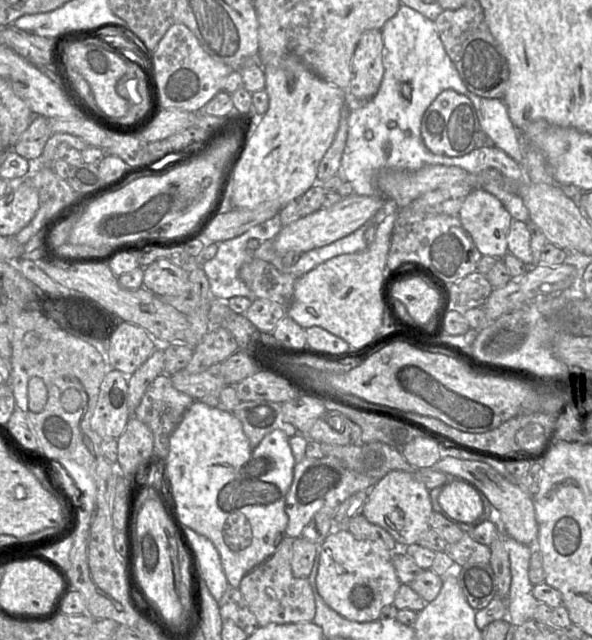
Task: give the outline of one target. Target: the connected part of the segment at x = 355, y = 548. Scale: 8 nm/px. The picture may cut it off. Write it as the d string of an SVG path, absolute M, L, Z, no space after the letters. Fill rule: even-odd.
M337 527L319 545L319 553L319 595L342 617L356 622L376 621L381 610L394 603L401 582L393 565L393 552L382 542L360 540L346 527Z

